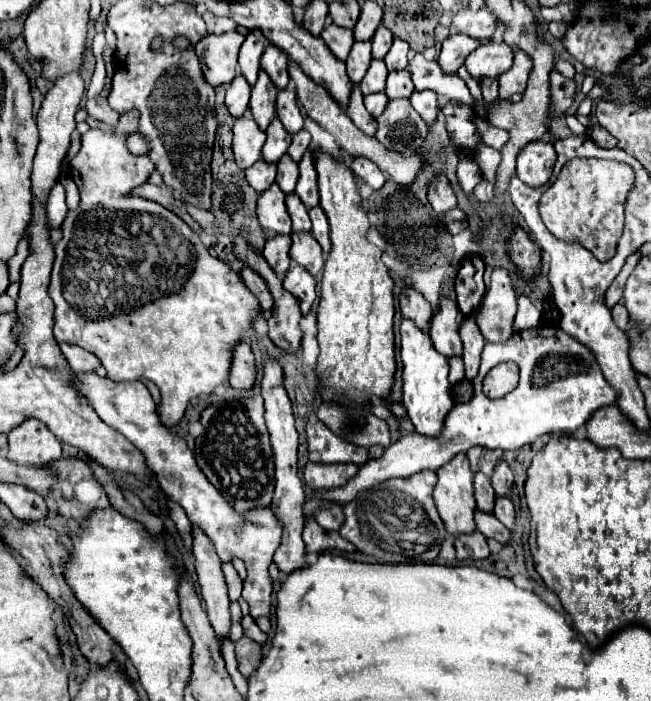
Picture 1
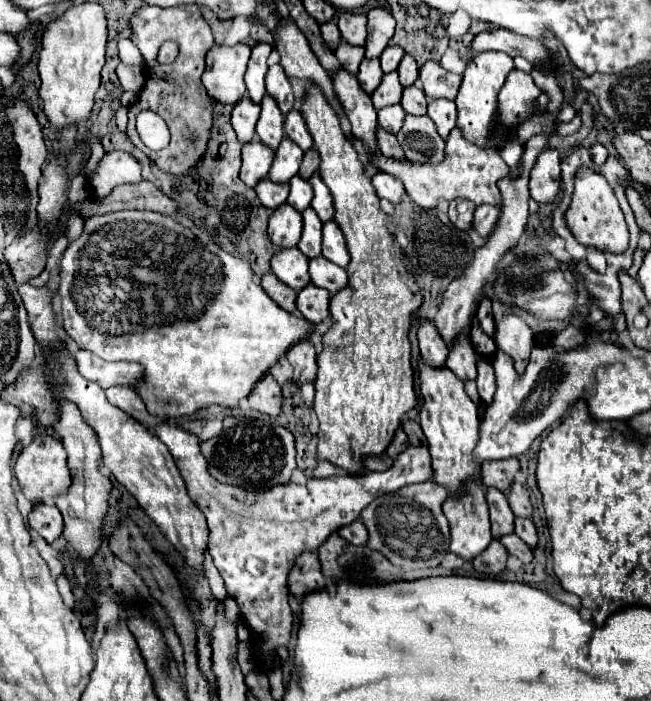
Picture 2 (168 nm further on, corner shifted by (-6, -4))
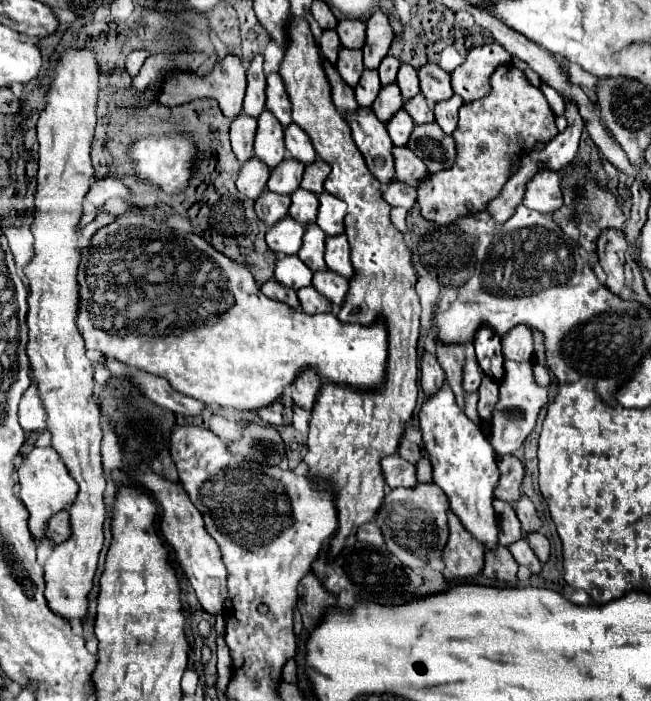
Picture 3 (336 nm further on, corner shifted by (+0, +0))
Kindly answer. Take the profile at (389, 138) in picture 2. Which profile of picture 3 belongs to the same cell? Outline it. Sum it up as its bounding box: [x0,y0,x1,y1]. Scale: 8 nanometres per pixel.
[392,147,428,185]

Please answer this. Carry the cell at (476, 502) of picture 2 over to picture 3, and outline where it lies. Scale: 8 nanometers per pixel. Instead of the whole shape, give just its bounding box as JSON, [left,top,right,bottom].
[444,513,484,579]

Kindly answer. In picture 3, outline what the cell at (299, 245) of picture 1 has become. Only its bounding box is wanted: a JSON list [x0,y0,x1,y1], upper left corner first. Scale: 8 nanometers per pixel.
[312,269,348,307]

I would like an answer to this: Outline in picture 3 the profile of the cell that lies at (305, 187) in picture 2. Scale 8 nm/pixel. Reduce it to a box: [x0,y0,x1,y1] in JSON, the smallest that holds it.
[290,187,318,225]

